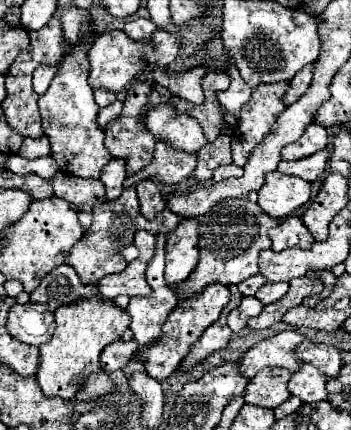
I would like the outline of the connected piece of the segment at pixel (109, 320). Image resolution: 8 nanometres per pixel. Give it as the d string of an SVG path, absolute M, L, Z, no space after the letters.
M92 296L60 306L54 312L54 318L56 330L52 334L52 340L40 346L40 370L36 374L36 382L46 396L72 400L80 384L84 384L84 380L100 368L98 356L104 346L120 340L122 332L130 326L130 316L112 300Z

